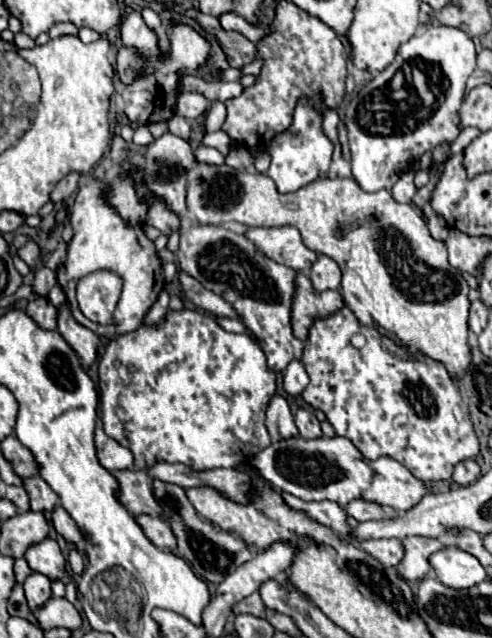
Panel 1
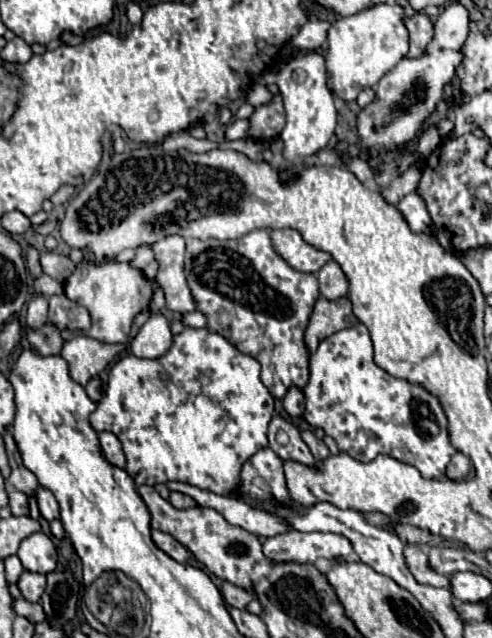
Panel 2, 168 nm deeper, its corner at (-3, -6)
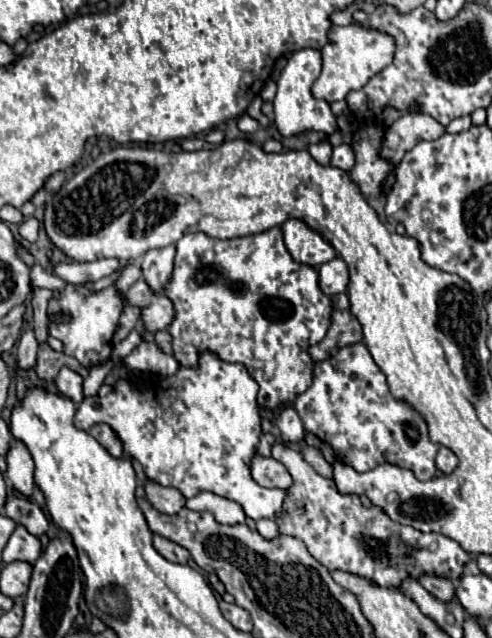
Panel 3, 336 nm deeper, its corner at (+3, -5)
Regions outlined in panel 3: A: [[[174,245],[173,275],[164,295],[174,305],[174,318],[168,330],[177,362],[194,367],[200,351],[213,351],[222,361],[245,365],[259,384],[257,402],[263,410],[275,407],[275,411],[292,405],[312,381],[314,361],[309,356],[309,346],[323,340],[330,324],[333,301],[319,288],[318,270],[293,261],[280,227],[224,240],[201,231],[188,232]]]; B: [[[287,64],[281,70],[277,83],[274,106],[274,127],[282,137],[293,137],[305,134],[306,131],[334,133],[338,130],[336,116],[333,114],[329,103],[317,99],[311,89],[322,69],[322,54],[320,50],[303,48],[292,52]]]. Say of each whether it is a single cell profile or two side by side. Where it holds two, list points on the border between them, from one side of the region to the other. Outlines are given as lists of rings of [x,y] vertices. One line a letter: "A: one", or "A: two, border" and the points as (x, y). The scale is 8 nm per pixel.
A: one
B: one

